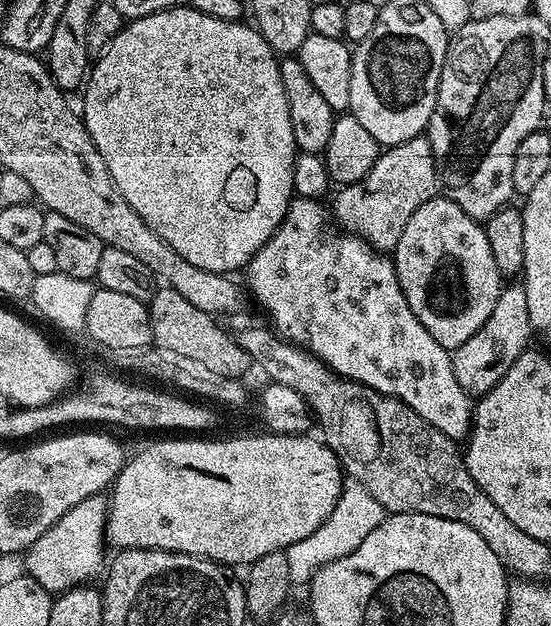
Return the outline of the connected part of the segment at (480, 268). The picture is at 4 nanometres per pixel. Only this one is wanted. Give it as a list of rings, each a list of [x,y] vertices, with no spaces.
[[[445,197],[424,201],[416,213],[412,213],[400,241],[392,252],[396,277],[412,313],[448,349],[464,345],[484,321],[488,313],[496,309],[496,297],[500,297],[504,276],[496,269],[492,249],[488,249],[485,226],[479,220],[468,217],[460,205]]]

